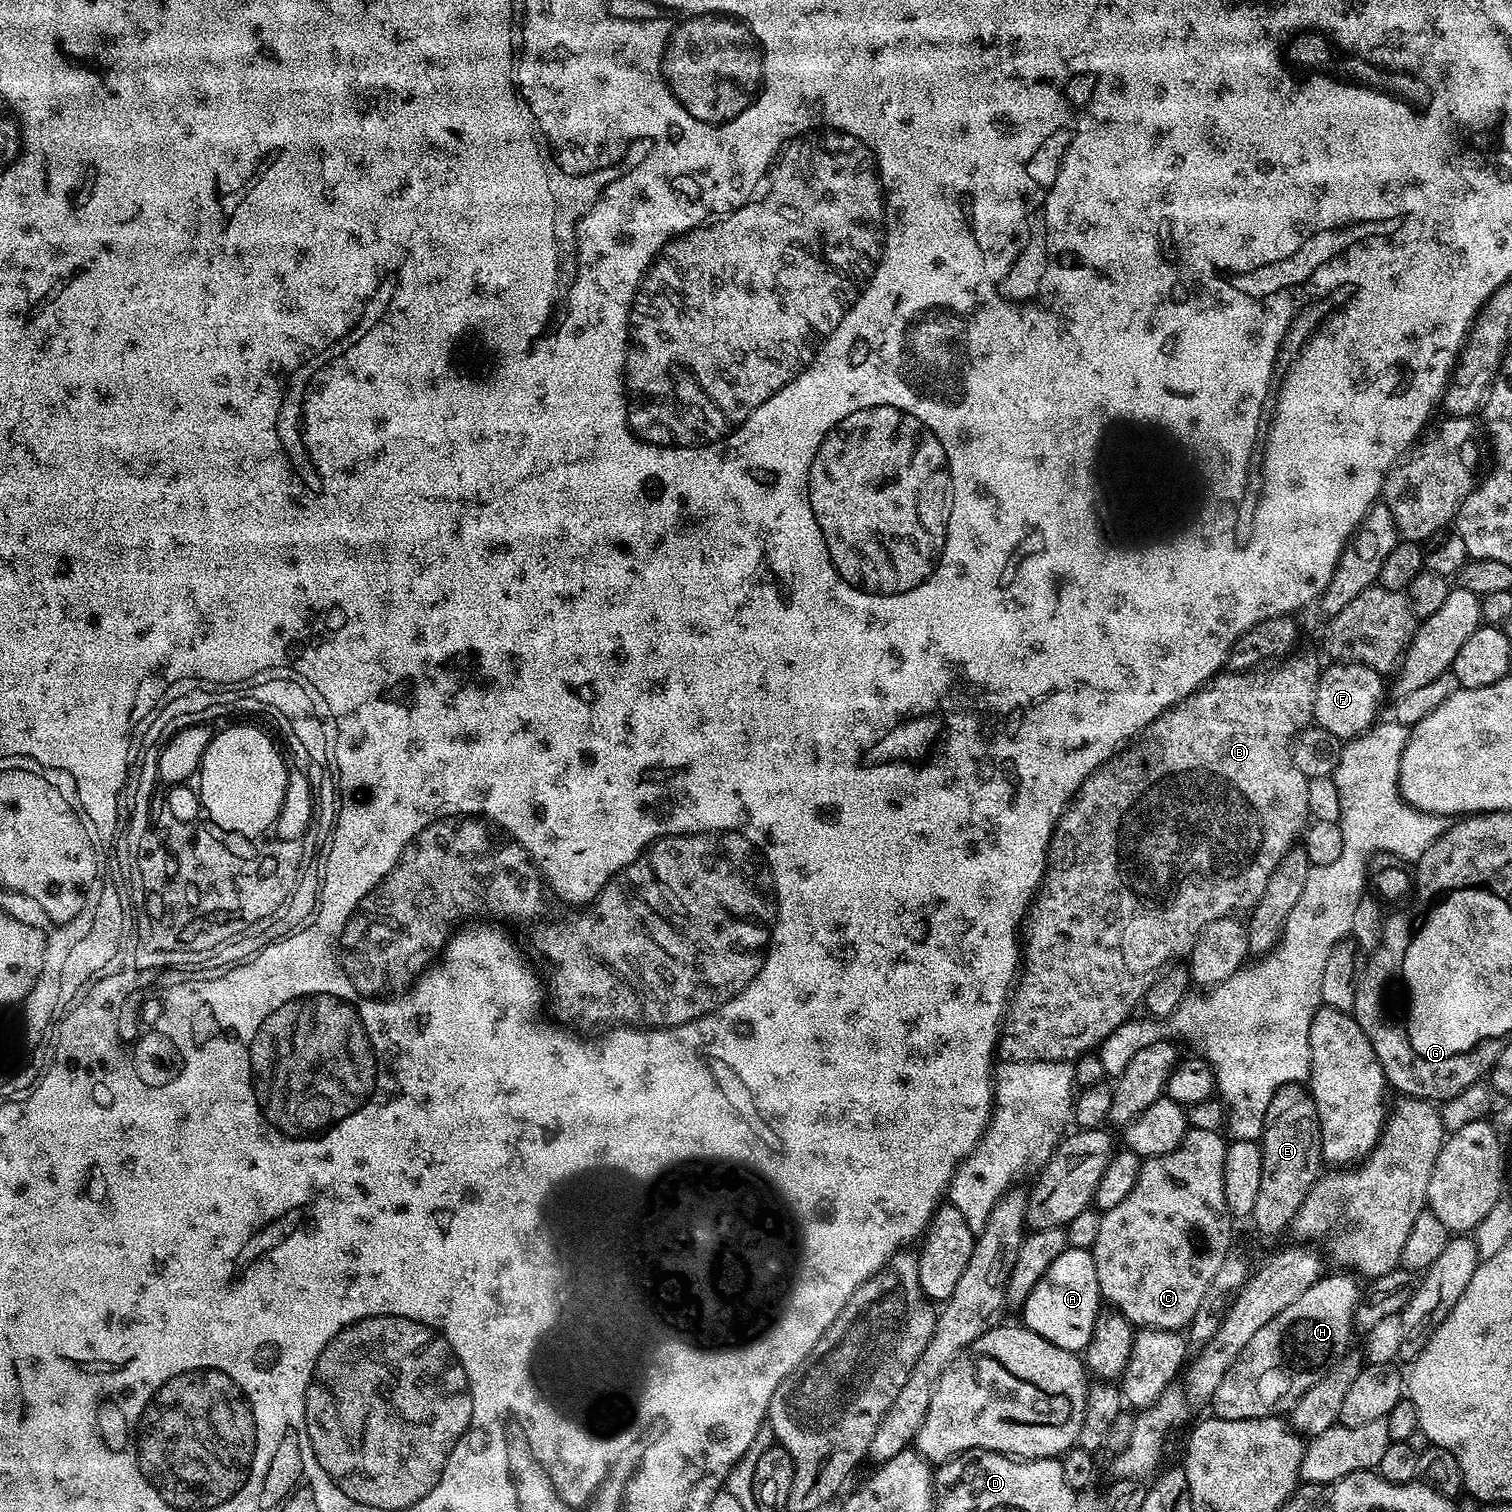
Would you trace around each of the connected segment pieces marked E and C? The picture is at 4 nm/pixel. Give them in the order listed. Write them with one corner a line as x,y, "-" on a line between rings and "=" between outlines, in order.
1298,1084
1279,1088
1266,1110
1262,1135
1258,1141
1262,1150
1262,1179
1250,1220
1256,1223
1262,1235
1280,1236
1287,1228
1293,1227
1306,1194
1322,1172
1319,1139
1320,1123
1316,1118
1316,1103
1309,1089
=
1189,1127
1182,1142
1170,1154
1147,1157
1140,1165
1134,1190
1100,1217
1098,1238
1090,1250
1094,1270
1098,1270
1100,1295
1108,1300
1133,1326
1157,1328
1160,1331
1180,1332
1187,1329
1194,1318
1194,1310
1202,1303
1202,1294
1214,1278
1222,1258
1233,1247
1232,1223
1234,1217
1226,1206
1224,1167
1228,1144
1223,1135
1214,1130

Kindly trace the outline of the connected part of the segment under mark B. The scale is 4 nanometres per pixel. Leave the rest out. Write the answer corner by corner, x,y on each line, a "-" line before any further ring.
1300,656
1297,660
1291,660
1289,659
1287,662
1281,663
1277,667
1281,667
1277,672
1264,672
1268,670
1253,670
1251,672
1221,671
1219,674
1213,676
1204,687
1199,688
1193,696
1187,696
1182,703
1175,704
1173,708
1167,708
1157,720
1145,726
1143,732
1140,733
1137,739
1131,741
1127,747
1117,752
1112,759
1105,762
1098,770
1094,770
1094,774
1090,774
1086,778
1086,782
1082,782
1079,792
1076,793
1072,803
1068,805
1068,809
1060,815
1060,821
1056,823
1056,828
1052,831
1052,841
1048,847
1048,869
1044,872
1044,880
1040,883
1040,891
1037,892
1036,899
1032,907
1029,908
1027,917
1022,925
1022,975
1019,977
1018,987
1011,997
1000,1029
998,1056
1001,1061
1034,1062
1035,1060
1058,1060
1067,1062
1069,1060
1069,1062
1072,1062
1085,1054
1091,1053
1093,1050
1099,1049
1102,1041
1114,1030
1118,1030
1118,1026
1129,1023
1131,1016
1128,1015
1135,1008
1139,1009
1141,1007
1146,990
1150,990
1150,986
1156,981
1156,977
1160,975
1165,965
1169,962
1183,961
1185,958
1191,956
1194,942
1207,924
1215,920
1223,920
1231,917
1233,914
1240,914
1236,912
1244,912
1243,914
1251,913
1252,909
1259,903
1266,890
1266,884
1270,882
1270,876
1274,874
1274,870
1280,865
1284,856
1303,837
1304,829
1310,823
1307,804
1308,783
1310,780
1294,764
1292,749
1293,743
1297,739
1301,729
1313,723
1314,694
1318,690
1318,678
1322,671
1322,664
1319,664
1312,656

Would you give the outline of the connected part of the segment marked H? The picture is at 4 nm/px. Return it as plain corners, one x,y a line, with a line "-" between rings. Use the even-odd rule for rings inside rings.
1344,1272
1321,1276
1318,1282
1310,1285
1306,1294
1302,1294
1302,1298
1298,1298
1298,1302
1274,1314
1274,1318
1270,1318
1270,1322
1266,1322
1266,1326
1262,1326
1262,1330
1258,1330
1250,1342
1246,1342
1234,1366
1230,1366
1222,1382
1218,1382
1218,1390
1214,1390
1210,1401
1211,1411
1223,1420
1257,1420
1291,1413
1298,1398
1302,1398
1302,1394
1306,1394
1306,1390
1310,1390
1318,1378
1326,1375
1349,1352
1351,1344
1348,1343
1354,1337
1356,1304
1361,1295
1361,1285
1356,1285
1355,1278

